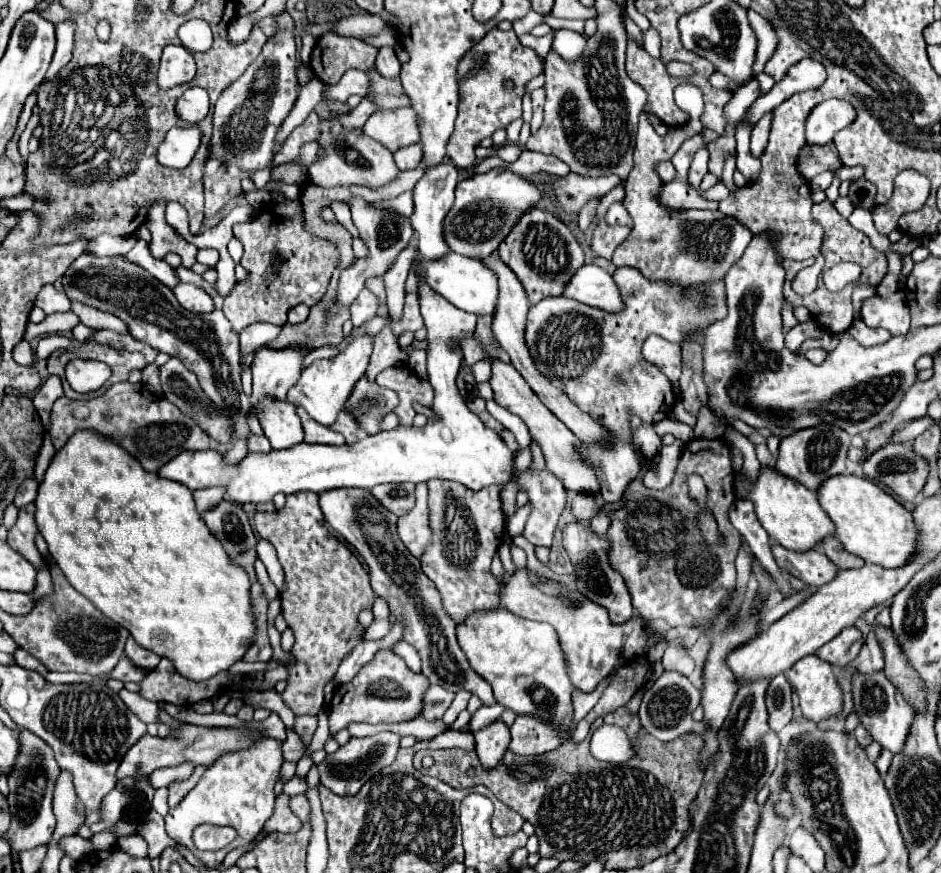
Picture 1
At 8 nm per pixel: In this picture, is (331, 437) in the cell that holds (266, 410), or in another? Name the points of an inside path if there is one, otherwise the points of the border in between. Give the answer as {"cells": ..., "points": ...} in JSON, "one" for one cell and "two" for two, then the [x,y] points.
{"cells":"two","points":[[296,406],[297,415],[299,416],[299,419],[301,420],[303,426],[304,442]]}

